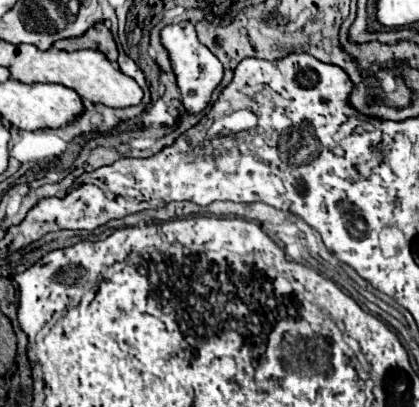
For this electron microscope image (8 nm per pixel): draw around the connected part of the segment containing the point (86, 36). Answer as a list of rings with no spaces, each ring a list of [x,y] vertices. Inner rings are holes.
[[[102,22],[94,24],[82,36],[64,38],[64,40],[54,42],[54,48],[66,50],[66,52],[74,52],[74,50],[82,50],[82,48],[92,48],[92,50],[104,52],[110,62],[116,62],[116,58],[118,58],[118,50],[116,50],[116,42],[112,38],[112,32]]]

